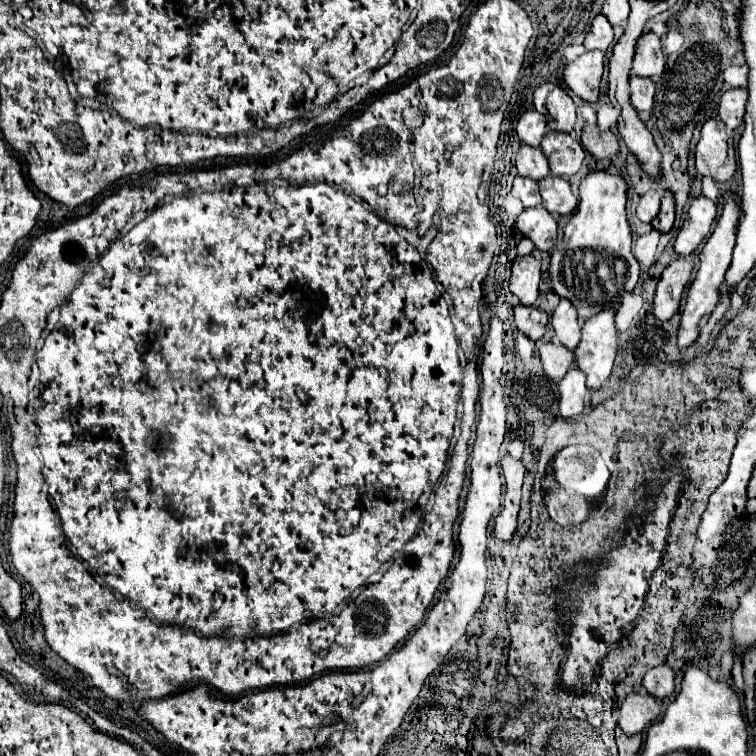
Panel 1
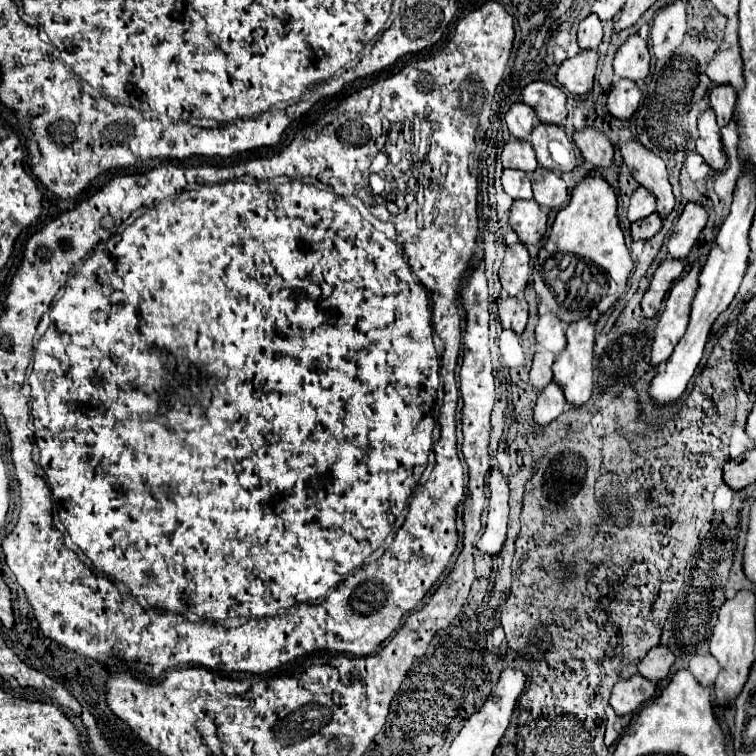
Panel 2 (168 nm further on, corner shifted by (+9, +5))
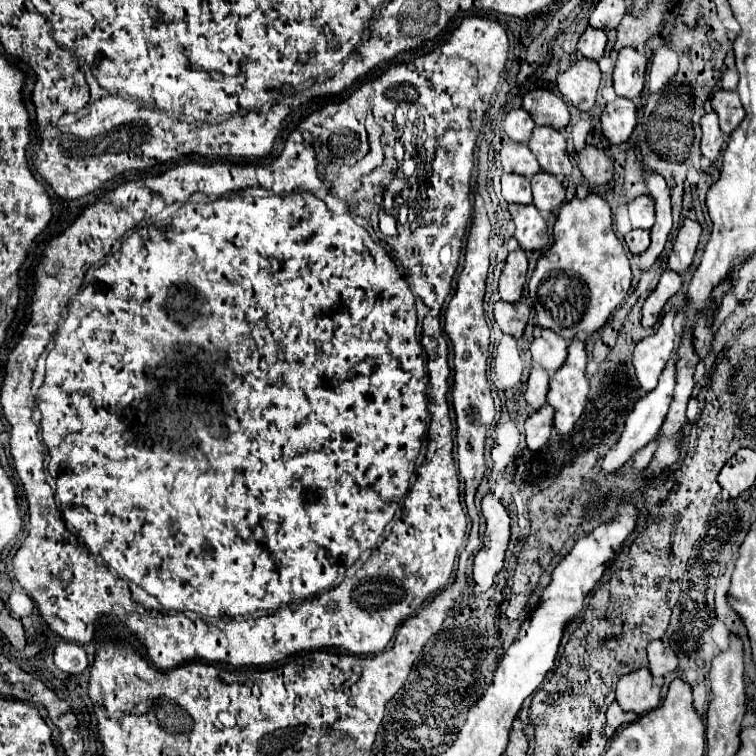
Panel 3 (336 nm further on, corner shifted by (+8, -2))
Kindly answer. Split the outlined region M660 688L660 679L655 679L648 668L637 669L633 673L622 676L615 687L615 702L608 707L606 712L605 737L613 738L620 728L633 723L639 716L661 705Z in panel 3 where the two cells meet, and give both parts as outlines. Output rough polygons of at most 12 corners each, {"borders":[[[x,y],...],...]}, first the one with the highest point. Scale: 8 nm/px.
{"borders":[[[648,668],[618,680],[615,703],[639,717],[661,705]],[[613,702],[606,712],[605,737],[637,720]]]}

